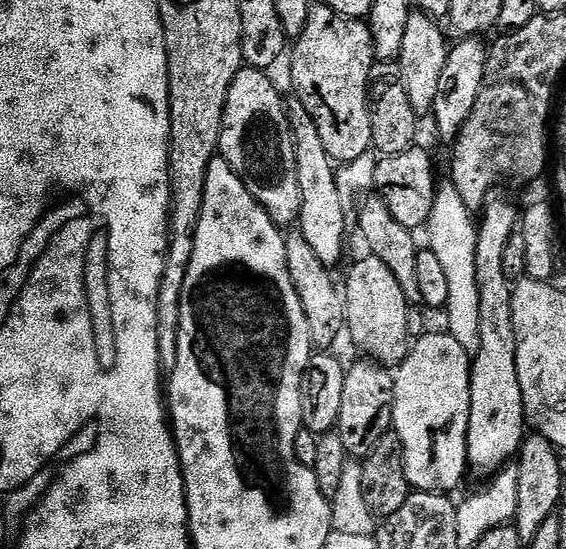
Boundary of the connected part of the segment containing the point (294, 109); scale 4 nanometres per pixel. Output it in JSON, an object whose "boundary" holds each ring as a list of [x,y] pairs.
{"boundary":[[[291,99],[286,102],[285,108],[291,138],[295,141],[297,183],[301,185],[301,211],[297,229],[305,235],[317,259],[321,259],[321,263],[328,267],[335,267],[343,257],[343,244],[347,241],[347,217],[343,211],[345,203],[337,191],[335,178],[337,165],[325,151],[325,143],[321,143],[321,135],[317,132],[317,123],[313,123],[313,115],[305,111],[303,104]]]}

